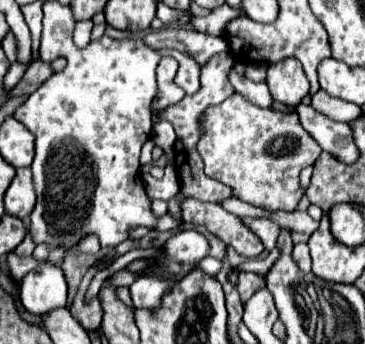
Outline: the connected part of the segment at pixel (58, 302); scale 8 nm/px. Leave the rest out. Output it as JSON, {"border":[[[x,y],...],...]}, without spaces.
{"border":[[[42,265],[20,281],[20,301],[28,313],[44,315],[48,309],[66,307],[66,279],[60,267]]]}

